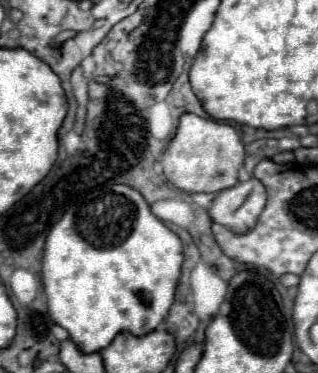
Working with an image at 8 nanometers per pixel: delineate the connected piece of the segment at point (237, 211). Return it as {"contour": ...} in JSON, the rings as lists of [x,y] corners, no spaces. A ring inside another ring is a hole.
{"contour":[[[254,177],[246,183],[238,183],[216,195],[208,215],[214,223],[220,223],[232,231],[248,231],[256,225],[258,215],[266,205],[266,191]]]}

